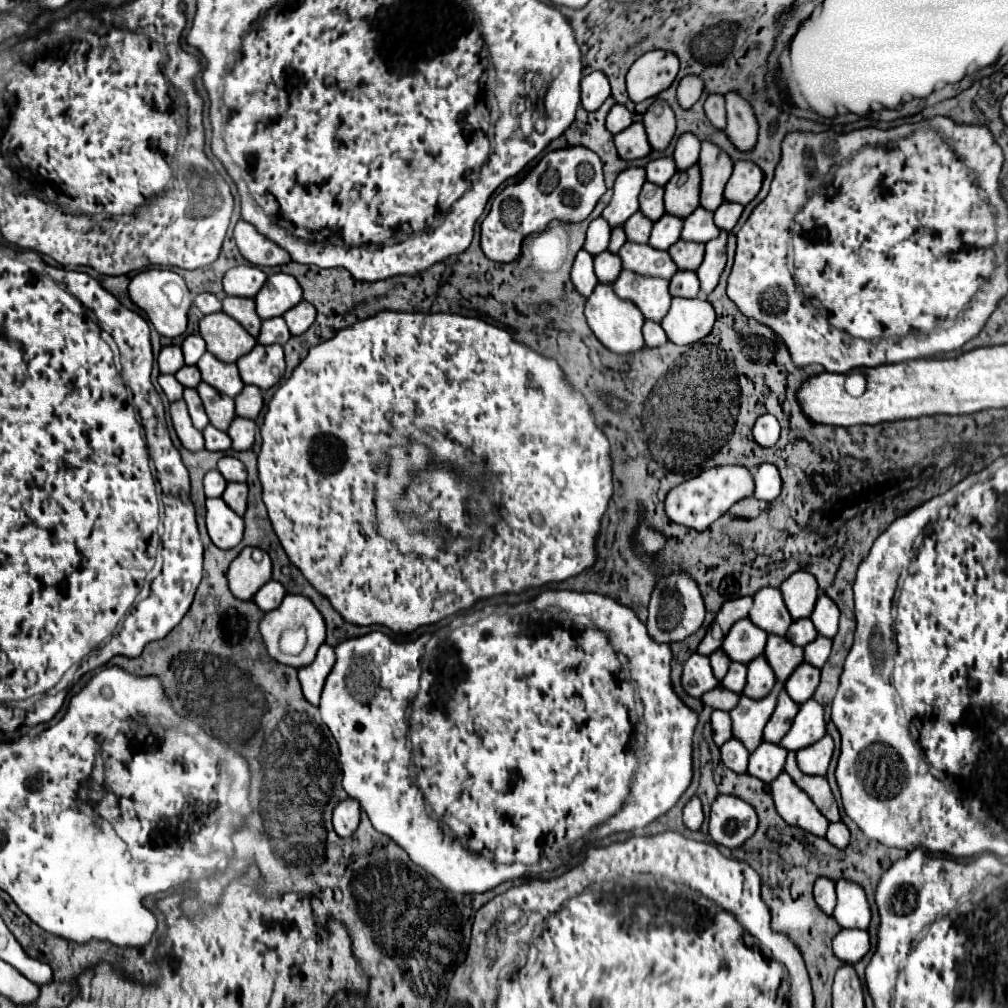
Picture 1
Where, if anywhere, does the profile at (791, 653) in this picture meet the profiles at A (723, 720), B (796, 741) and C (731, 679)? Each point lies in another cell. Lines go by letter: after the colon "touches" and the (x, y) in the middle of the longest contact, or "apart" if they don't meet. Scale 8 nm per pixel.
A: apart
B: apart
C: apart

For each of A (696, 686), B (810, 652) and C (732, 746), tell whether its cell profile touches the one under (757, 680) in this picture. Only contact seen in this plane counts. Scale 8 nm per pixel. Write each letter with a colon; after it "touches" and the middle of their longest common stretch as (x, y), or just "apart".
A: apart
B: apart
C: apart

